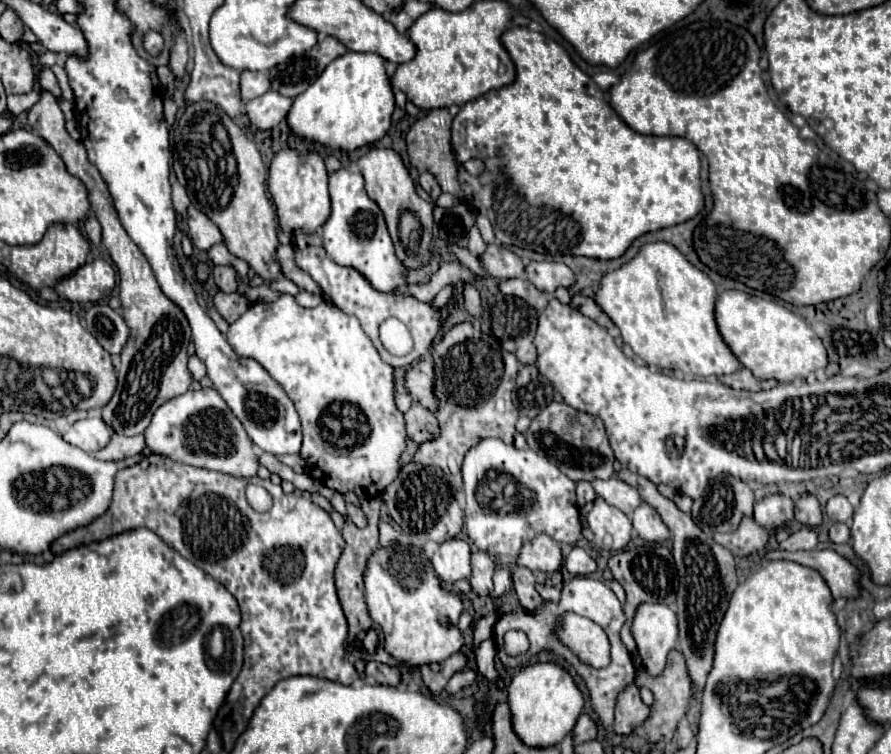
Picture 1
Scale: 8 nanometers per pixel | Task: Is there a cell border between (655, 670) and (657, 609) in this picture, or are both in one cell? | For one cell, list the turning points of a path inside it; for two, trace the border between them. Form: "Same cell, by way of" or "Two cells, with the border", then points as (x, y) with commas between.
Same cell, by way of (668, 632)

